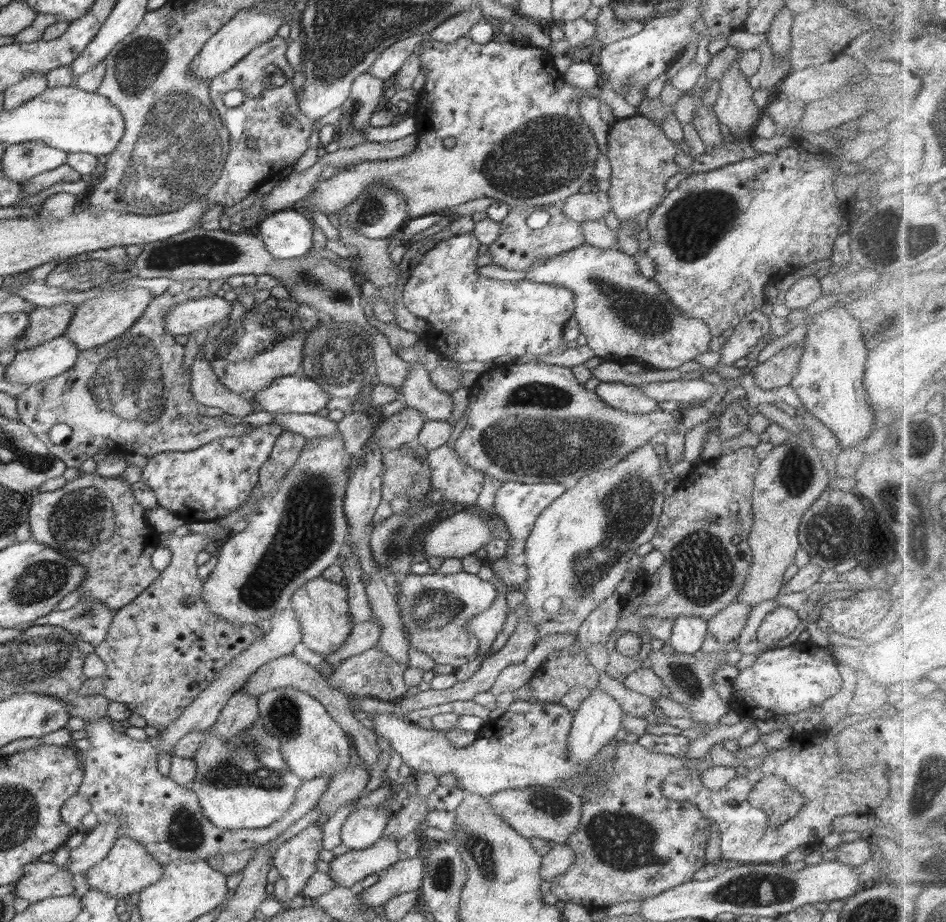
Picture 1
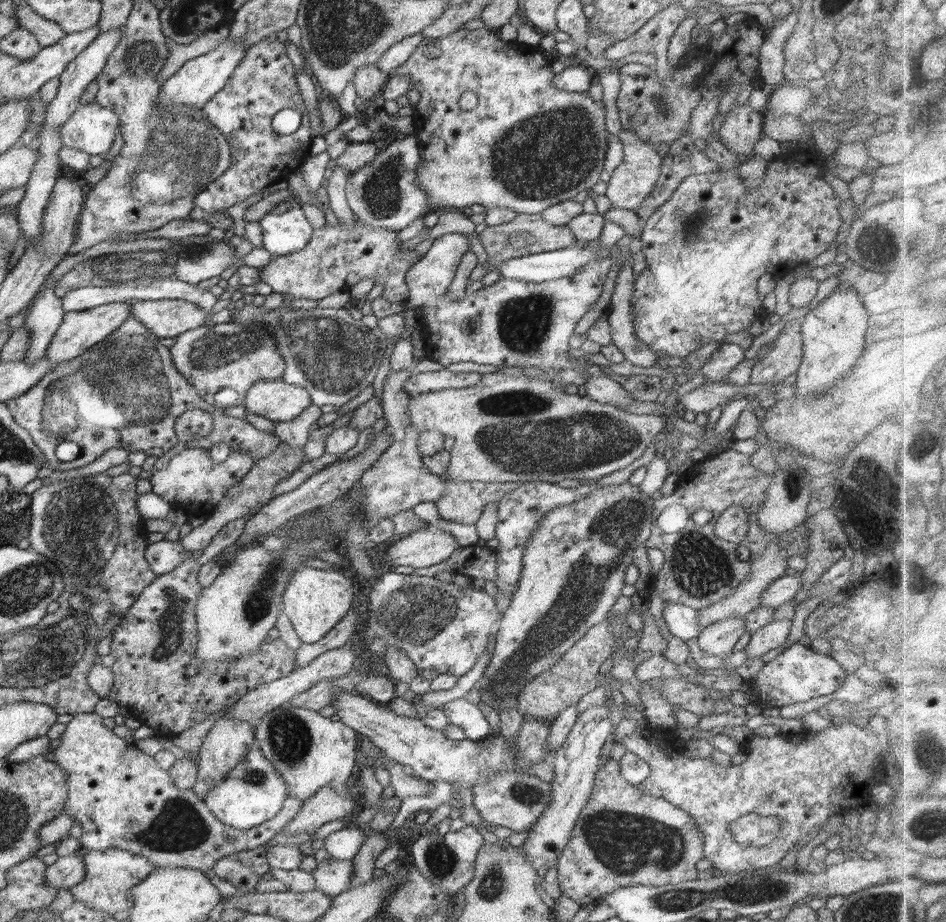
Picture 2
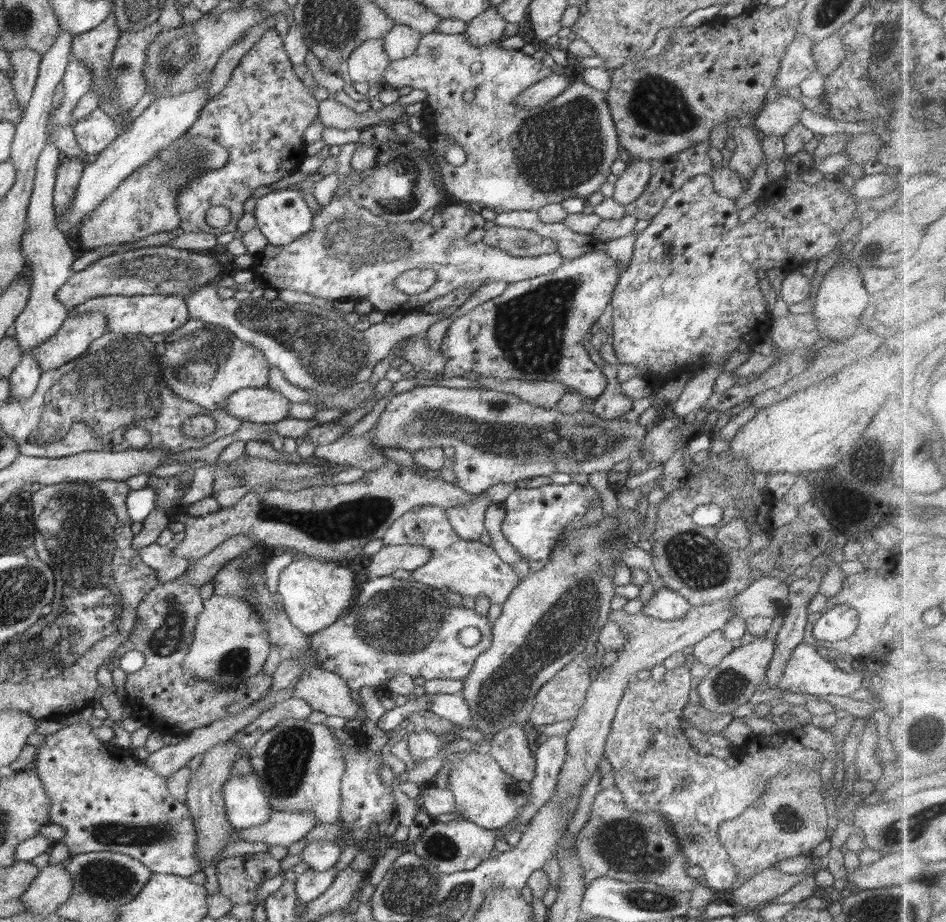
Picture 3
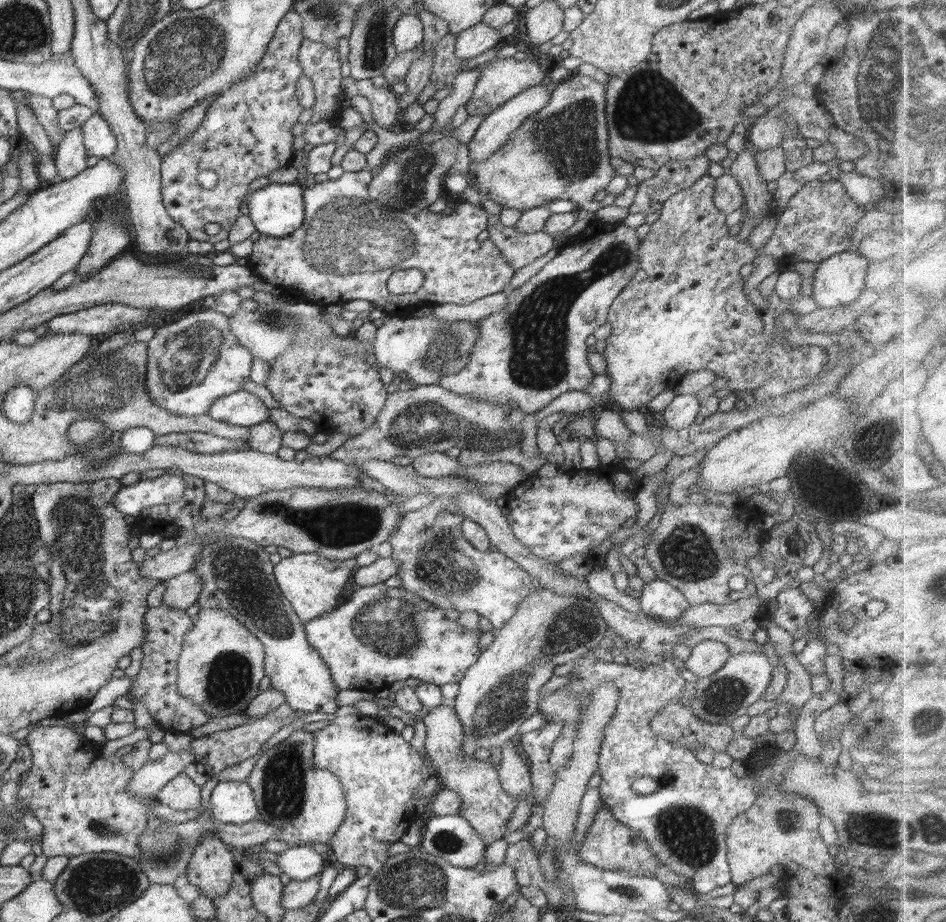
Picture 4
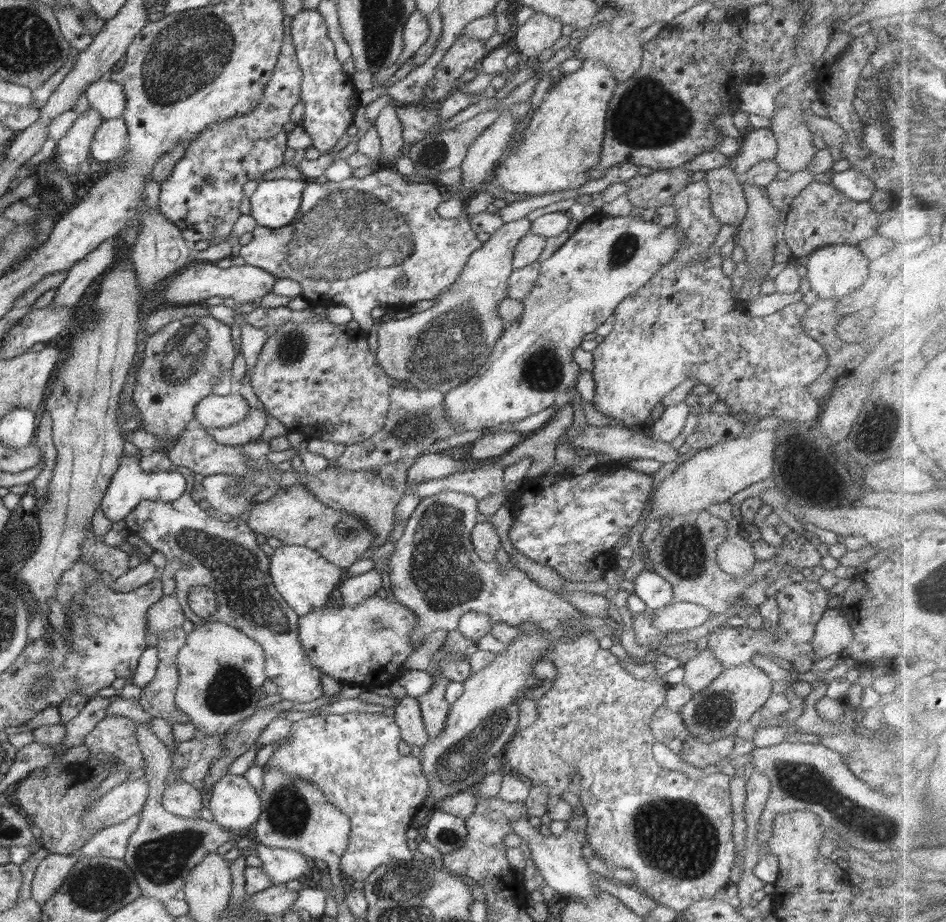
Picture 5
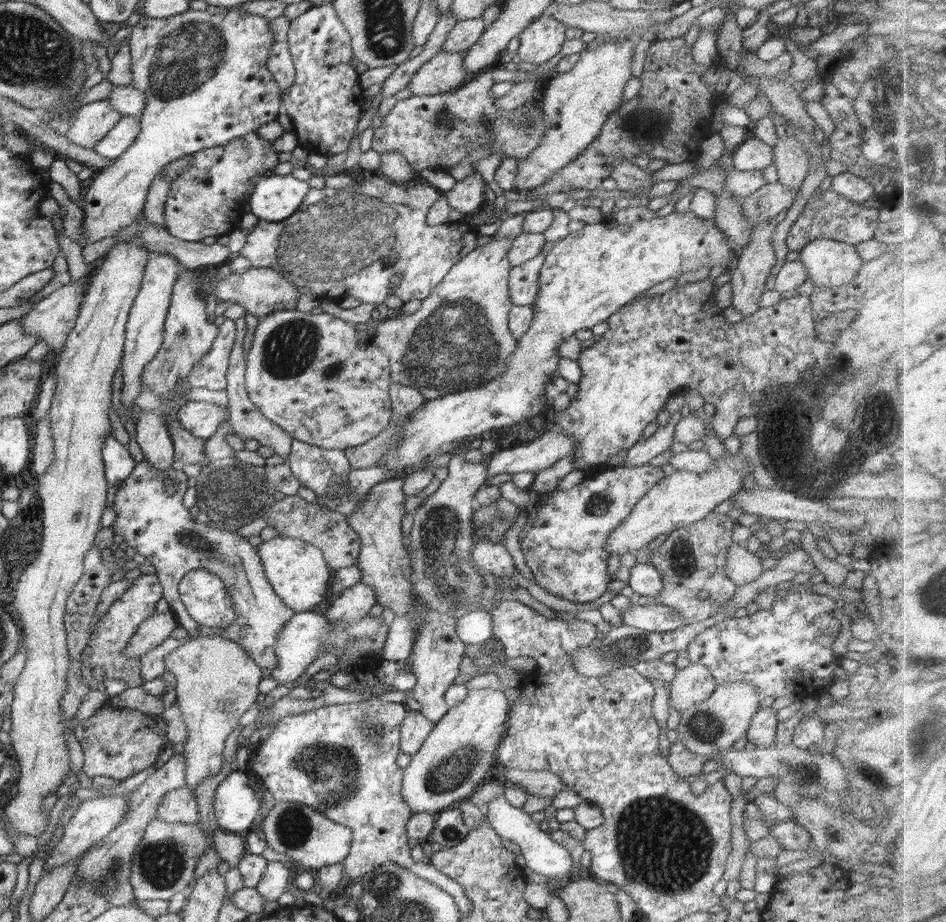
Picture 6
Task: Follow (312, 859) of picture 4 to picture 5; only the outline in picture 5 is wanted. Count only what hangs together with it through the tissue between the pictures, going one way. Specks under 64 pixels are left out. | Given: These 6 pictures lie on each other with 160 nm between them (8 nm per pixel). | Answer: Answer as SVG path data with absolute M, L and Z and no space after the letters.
M251 836L256 843L256 852L260 860L262 860L262 868L271 878L274 885L285 885L290 880L296 880L308 872L311 868L306 863L306 857L301 852L292 850L269 848L257 841L254 836Z

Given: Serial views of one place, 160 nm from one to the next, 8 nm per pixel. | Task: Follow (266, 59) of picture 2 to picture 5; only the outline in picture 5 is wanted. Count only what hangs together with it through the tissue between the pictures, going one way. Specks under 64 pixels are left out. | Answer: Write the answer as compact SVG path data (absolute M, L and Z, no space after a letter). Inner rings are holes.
M285 16L285 35L281 44L281 51L272 71L272 77L268 80L268 85L264 89L264 97L260 98L254 110L246 115L236 115L234 119L222 119L212 123L210 127L204 129L190 145L186 148L184 158L174 166L170 176L161 182L159 192L159 210L168 221L174 223L180 229L181 236L188 242L195 243L198 240L224 240L232 235L232 230L236 220L242 216L240 213L240 200L244 191L242 186L248 180L258 181L264 172L271 171L284 164L284 153L286 152L288 133L283 130L286 123L291 122L290 115L292 109L299 102L302 84L302 71L298 66L294 45L291 37L292 16ZM206 178L212 178L212 183L206 184Z

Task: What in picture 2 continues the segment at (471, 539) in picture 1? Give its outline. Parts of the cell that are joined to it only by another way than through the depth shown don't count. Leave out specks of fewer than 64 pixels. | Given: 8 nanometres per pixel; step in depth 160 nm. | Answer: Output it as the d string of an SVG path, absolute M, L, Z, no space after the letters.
M432 525L395 541L388 548L382 563L386 564L386 568L392 569L426 568L445 562L458 547L462 546L458 544L454 535Z

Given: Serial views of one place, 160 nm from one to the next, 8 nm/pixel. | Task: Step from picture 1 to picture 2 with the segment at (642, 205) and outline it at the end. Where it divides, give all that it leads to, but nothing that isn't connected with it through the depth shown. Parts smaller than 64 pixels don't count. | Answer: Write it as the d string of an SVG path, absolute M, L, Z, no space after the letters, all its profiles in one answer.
M622 129L618 138L624 146L624 157L622 164L611 173L605 195L609 198L612 206L635 212L638 210L640 203L643 203L643 200L656 186L664 159L657 154L657 146L648 145L648 143L640 141L634 131Z

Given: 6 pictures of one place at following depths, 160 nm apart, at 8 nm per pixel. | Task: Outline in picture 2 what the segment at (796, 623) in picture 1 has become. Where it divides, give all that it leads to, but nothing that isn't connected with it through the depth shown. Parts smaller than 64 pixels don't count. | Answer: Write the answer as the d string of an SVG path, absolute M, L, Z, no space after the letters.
M772 620L751 636L750 643L746 646L746 658L756 658L768 654L770 650L782 647L792 628L792 620Z

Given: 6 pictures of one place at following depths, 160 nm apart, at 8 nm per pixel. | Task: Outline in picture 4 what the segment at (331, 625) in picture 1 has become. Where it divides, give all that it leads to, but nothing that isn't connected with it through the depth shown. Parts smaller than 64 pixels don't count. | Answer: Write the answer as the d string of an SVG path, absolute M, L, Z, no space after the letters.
M293 553L288 558L282 558L281 562L273 567L273 574L282 595L291 603L294 612L305 625L342 604L344 599L340 598L340 593L352 578L354 568L358 568L356 557L348 560L332 560L320 554Z

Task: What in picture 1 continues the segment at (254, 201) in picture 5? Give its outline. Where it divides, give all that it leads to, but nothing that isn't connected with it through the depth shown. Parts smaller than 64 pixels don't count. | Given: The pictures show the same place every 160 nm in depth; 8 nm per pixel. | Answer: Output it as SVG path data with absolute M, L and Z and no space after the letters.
M297 207L275 211L258 226L259 237L277 259L303 256L313 248L314 222Z

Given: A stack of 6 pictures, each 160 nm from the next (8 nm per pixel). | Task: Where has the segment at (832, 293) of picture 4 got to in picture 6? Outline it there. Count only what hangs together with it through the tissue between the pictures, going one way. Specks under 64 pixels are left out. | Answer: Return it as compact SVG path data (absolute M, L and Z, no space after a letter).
M826 237L811 240L799 253L816 287L848 285L864 264L854 245Z

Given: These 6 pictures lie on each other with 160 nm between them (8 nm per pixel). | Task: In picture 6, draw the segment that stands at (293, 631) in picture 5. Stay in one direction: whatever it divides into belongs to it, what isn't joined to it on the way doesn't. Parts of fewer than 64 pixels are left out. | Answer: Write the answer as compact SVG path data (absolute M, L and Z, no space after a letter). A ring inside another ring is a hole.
M145 460L135 464L129 477L121 488L116 489L111 494L111 502L116 513L116 518L111 524L115 534L120 534L124 540L123 546L132 546L136 553L142 555L150 561L150 564L156 567L156 577L159 578L160 585L163 589L163 598L168 601L170 610L176 614L179 627L188 631L191 639L206 637L206 635L220 634L220 637L234 641L260 668L272 668L276 664L276 640L280 630L286 626L290 618L293 618L294 610L291 610L275 593L268 582L262 560L257 550L248 541L248 539L238 535L235 530L224 524L221 520L215 519L215 526L210 527L207 523L211 516L208 514L195 512L196 493L188 487L187 475L199 475L204 466L198 464L183 464L182 466L173 465L164 470L156 470L151 464ZM165 478L177 480L175 493L169 495L163 489L165 488ZM192 570L208 570L210 574L216 574L220 580L224 582L228 596L232 602L232 608L236 612L236 619L232 621L232 625L226 629L218 629L218 631L197 624L188 614L184 604L180 601L179 585L182 577L186 576Z

